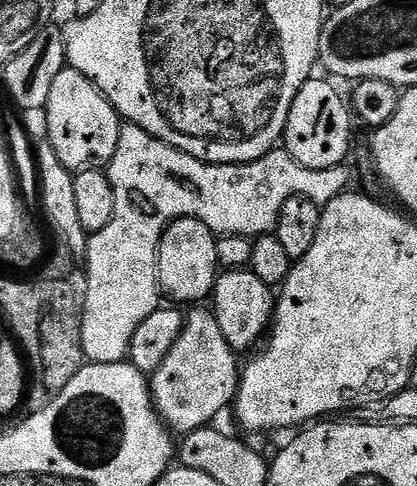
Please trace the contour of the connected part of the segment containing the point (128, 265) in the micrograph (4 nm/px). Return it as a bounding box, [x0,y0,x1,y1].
[81,122,351,364]

